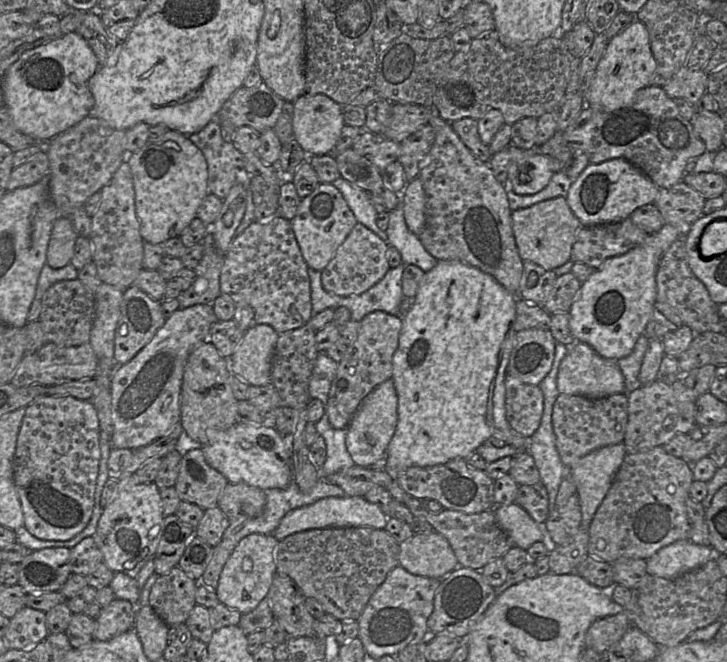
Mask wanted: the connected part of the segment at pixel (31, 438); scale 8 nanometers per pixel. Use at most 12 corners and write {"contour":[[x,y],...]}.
{"contour":[[90,400],[26,407],[13,459],[24,525],[88,524],[100,462]]}

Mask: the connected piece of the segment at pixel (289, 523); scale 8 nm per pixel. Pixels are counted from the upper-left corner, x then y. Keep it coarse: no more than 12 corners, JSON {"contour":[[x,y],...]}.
{"contour":[[363,496],[327,497],[288,512],[280,542],[311,529],[384,529],[387,518]]}

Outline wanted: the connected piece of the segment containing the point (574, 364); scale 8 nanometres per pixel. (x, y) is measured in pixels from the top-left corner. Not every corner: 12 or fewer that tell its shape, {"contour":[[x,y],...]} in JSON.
{"contour":[[576,341],[559,365],[560,394],[626,393],[617,360]]}

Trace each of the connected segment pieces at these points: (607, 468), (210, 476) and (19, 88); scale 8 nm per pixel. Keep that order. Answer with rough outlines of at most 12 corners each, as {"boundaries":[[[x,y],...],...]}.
{"boundaries":[[[622,442],[567,468],[589,529],[626,455]],[[201,448],[182,455],[175,484],[182,501],[214,508],[227,479]],[[77,32],[2,81],[14,126],[47,142],[93,115],[99,67]]]}

